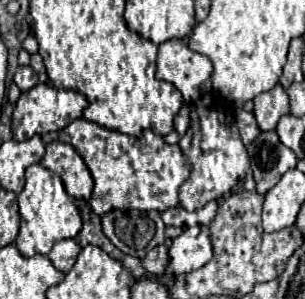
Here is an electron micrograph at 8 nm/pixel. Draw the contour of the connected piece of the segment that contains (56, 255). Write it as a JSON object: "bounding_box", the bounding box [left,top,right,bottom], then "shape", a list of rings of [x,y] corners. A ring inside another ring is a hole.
{"bounding_box":[48,239,80,273],"shape":[[[62,239],[52,247],[52,251],[48,253],[48,259],[54,263],[58,271],[68,273],[76,263],[78,253],[80,253],[80,245],[74,239]]]}

